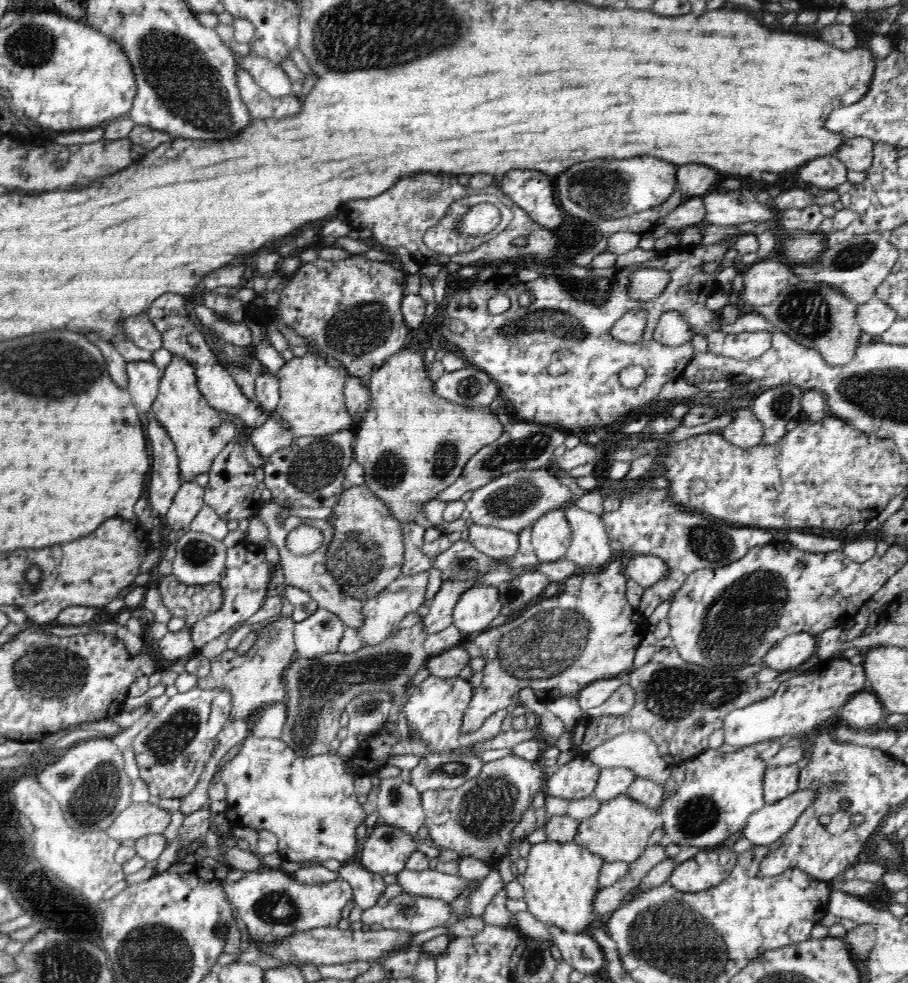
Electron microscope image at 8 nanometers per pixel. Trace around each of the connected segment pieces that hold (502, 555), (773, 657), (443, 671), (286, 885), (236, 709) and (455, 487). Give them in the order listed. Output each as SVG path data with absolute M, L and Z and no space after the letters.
M472 524L469 527L470 537L465 538L492 559L512 559L519 550L519 536L515 533L495 527Z
M806 632L790 634L764 655L761 664L780 673L790 671L815 655L819 642L819 636Z
M452 647L438 655L432 655L426 660L424 668L427 668L432 676L438 678L459 677L460 670L464 670L470 662L470 655L466 649Z
M266 867L246 873L237 882L224 880L221 889L226 893L229 903L238 910L248 933L262 952L265 952L270 943L287 937L290 933L319 926L337 927L342 908L353 898L352 887L344 879L307 885L279 868Z
M282 615L277 622L268 624L252 634L257 638L254 647L246 654L237 654L237 649L224 650L208 660L211 671L202 678L198 678L198 688L223 688L229 690L232 699L229 720L250 721L256 710L261 710L265 705L285 701L287 698L284 687L283 672L290 666L296 656L294 643L294 621L292 617Z
M520 421L512 423L504 431L500 438L494 442L487 444L481 448L470 460L465 464L462 474L456 478L447 490L438 494L438 499L444 502L454 502L461 500L464 493L468 491L476 491L486 484L490 484L493 478L508 474L517 470L536 470L550 469L552 465L552 453L558 446L564 444L564 439L568 432L563 431L559 427L551 425L539 425L538 423L530 423L529 421Z

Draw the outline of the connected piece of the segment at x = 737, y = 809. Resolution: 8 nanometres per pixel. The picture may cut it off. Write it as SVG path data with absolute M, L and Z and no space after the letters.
M754 745L738 748L730 754L708 748L684 763L686 764L686 779L680 784L680 787L677 787L674 794L666 795L658 808L658 816L663 821L661 826L667 842L678 844L682 848L698 846L711 849L721 846L726 838L730 838L734 832L740 832L744 828L746 819L751 814L758 812L766 805L763 784L767 763L754 749Z

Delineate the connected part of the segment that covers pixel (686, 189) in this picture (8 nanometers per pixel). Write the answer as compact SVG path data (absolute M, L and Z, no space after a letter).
M684 164L684 166L678 166L677 189L688 198L700 197L701 194L706 194L712 186L718 185L716 180L720 177L716 174L716 170L708 166Z

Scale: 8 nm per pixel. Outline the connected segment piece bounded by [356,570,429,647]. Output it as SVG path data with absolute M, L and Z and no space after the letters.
M428 571L417 573L416 575L400 576L392 581L382 592L374 595L372 598L363 601L361 606L361 615L364 618L360 630L356 630L356 635L360 636L364 647L372 647L381 644L387 639L388 634L399 629L401 620L412 612L416 612L422 603L426 603L424 598L426 592L426 584L428 584Z

